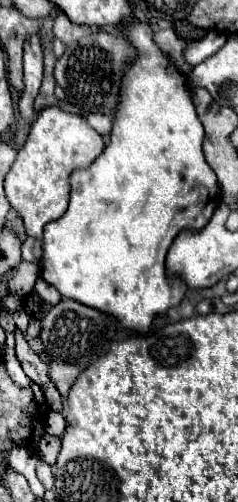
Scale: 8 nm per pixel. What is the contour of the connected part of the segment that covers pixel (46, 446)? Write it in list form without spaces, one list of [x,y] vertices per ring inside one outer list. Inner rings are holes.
[[[46,435],[44,441],[40,441],[40,459],[46,461],[48,465],[54,465],[56,463],[56,457],[58,457],[58,451],[60,451],[60,437],[52,437],[52,435]]]

